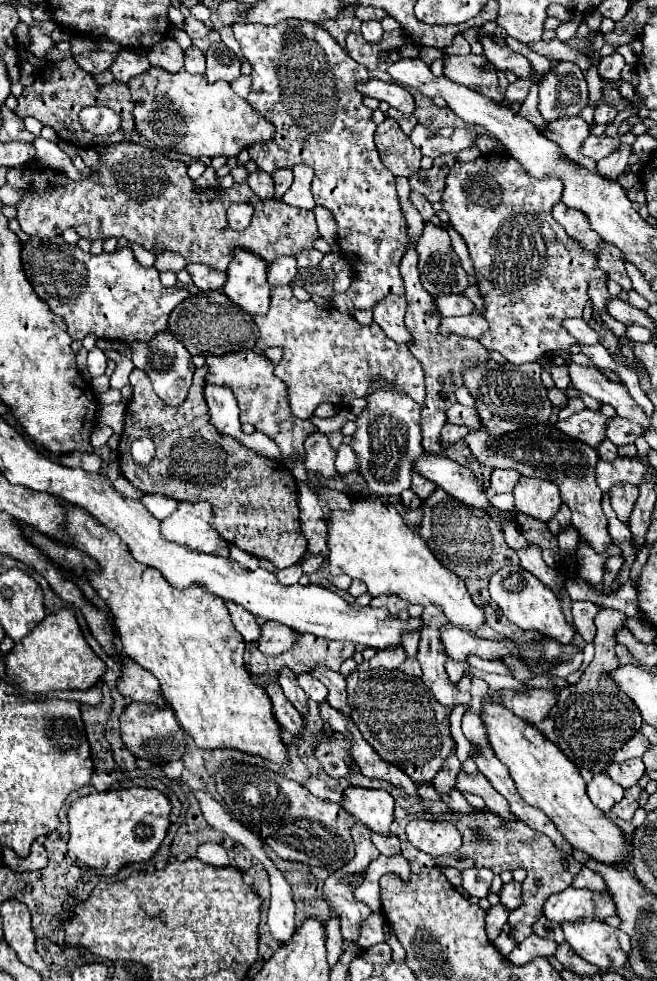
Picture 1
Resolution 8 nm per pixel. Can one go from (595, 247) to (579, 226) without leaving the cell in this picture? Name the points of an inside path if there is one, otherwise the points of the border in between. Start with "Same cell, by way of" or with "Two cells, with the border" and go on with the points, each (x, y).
Same cell, by way of (585, 237)

